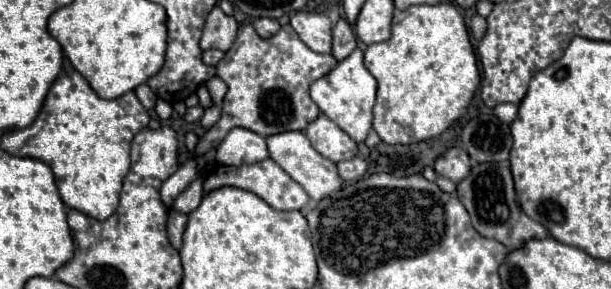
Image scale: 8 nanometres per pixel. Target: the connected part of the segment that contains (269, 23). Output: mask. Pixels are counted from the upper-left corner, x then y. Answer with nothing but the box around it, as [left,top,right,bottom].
[253,17,279,39]

